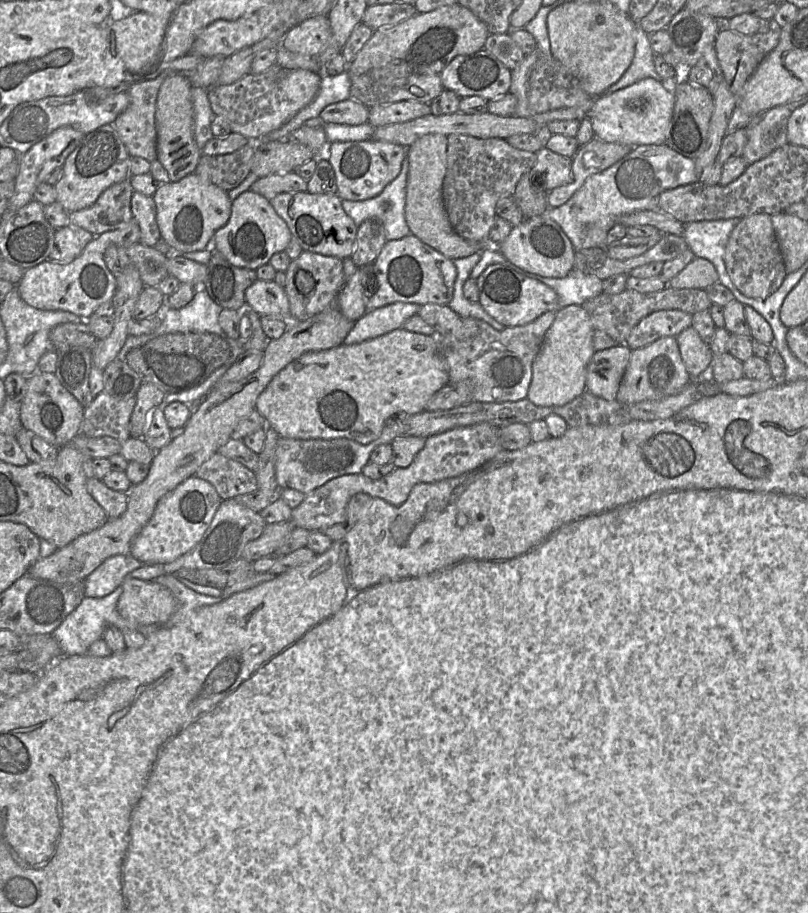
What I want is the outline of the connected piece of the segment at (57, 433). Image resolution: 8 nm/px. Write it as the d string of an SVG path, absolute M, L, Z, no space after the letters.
M38 372L27 378L26 393L21 402L20 422L22 428L32 431L58 448L69 444L80 432L84 407L64 388L54 373Z

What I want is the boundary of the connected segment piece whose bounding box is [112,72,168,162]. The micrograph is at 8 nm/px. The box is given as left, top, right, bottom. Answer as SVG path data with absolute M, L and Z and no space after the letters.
M160 72L155 78L145 79L127 86L126 92L129 95L130 103L112 124L130 156L142 157L149 162L157 159L156 101L159 88L167 76L167 72Z

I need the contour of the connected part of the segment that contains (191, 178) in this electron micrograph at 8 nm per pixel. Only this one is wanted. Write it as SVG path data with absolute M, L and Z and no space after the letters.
M191 173L179 181L168 181L159 185L152 196L156 205L156 221L161 241L181 253L210 248L214 233L228 222L231 215L232 200L228 197L227 192L201 179L195 173Z

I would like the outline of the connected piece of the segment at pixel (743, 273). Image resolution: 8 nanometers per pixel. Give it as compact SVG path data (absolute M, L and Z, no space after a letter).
M753 214L740 220L725 249L727 273L738 290L749 298L765 299L776 292L787 273L769 214Z

